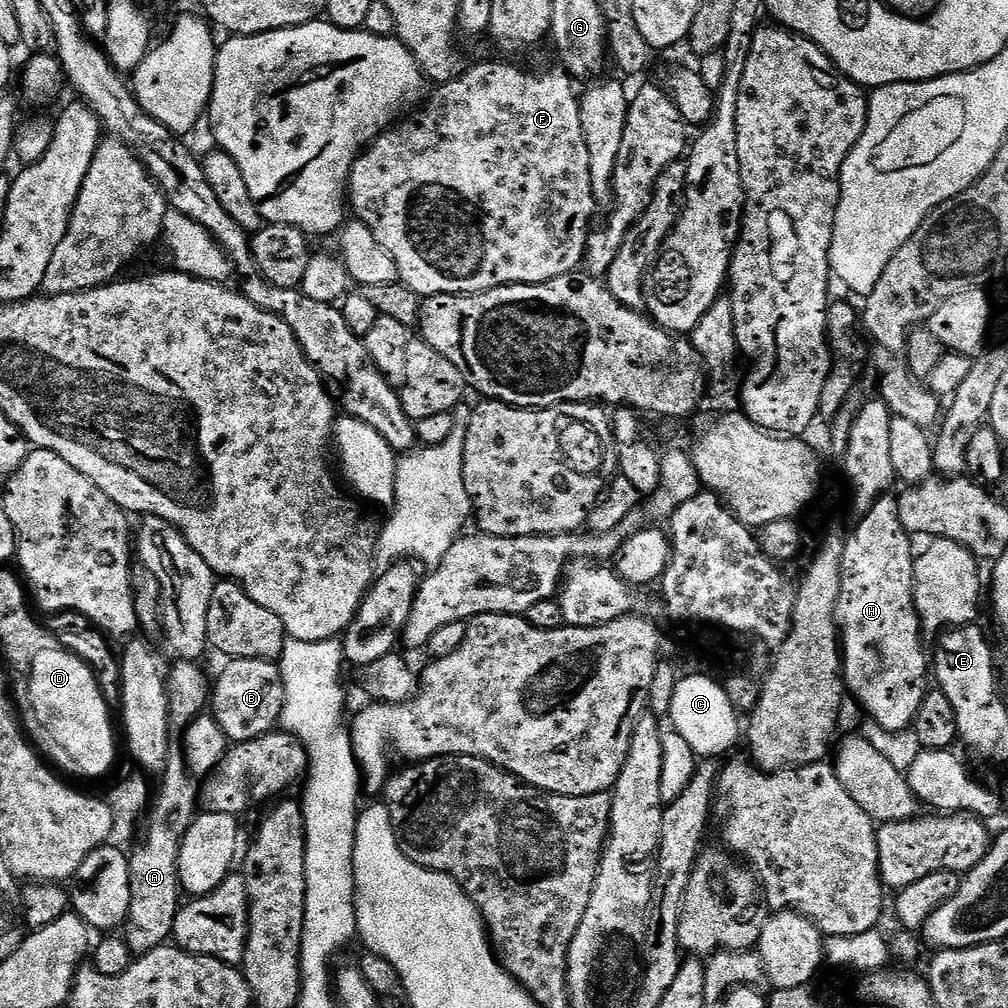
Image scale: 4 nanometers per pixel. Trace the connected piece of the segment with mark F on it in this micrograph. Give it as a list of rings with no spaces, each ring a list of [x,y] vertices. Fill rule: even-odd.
[[[480,64],[477,68],[461,71],[448,84],[441,84],[435,90],[432,101],[421,112],[413,114],[409,120],[401,119],[395,126],[381,131],[372,143],[356,157],[352,176],[348,180],[347,191],[355,219],[367,226],[390,250],[390,258],[400,271],[400,280],[421,298],[438,296],[441,292],[463,294],[485,292],[500,284],[545,284],[559,276],[575,272],[585,263],[588,233],[592,214],[596,210],[596,196],[590,174],[590,151],[587,138],[583,134],[580,117],[578,92],[572,89],[573,77],[563,70],[557,72],[523,72],[512,64]]]

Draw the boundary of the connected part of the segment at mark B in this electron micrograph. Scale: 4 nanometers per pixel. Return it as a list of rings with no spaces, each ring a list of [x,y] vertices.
[[[258,658],[229,659],[228,664],[220,672],[220,677],[215,677],[214,687],[210,692],[210,712],[215,716],[218,726],[228,735],[229,741],[239,742],[253,740],[273,731],[280,724],[280,715],[284,709],[284,683],[280,666],[276,660],[259,660]]]

